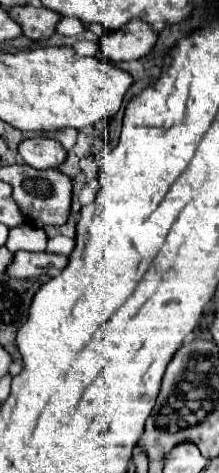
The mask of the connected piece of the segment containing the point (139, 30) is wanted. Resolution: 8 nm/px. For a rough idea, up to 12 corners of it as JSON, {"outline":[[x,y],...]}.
{"outline":[[129,21],[101,39],[111,63],[145,57],[157,31]]}

